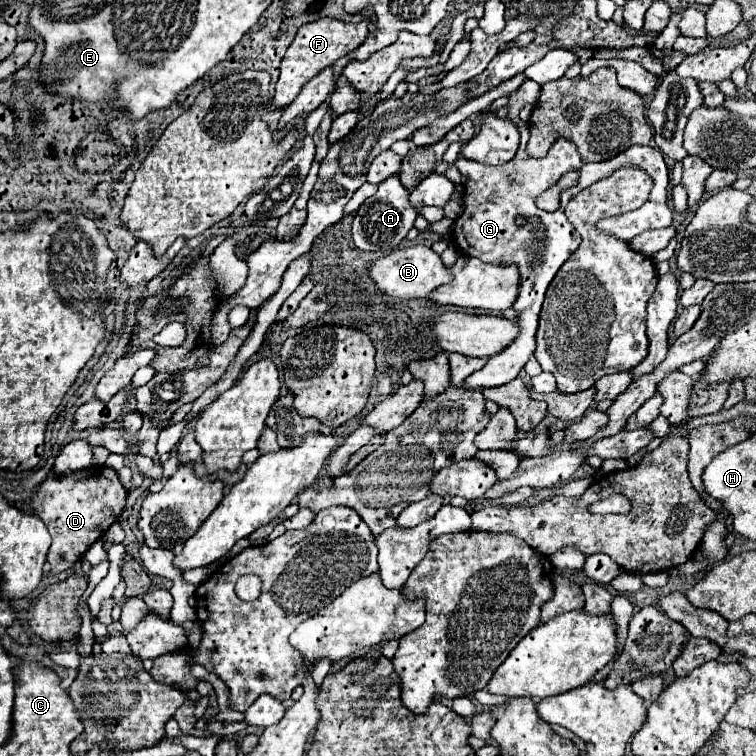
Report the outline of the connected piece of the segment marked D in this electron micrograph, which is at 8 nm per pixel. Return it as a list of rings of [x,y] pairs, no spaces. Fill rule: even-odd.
[[[92,465],[70,475],[50,475],[38,487],[32,507],[52,535],[52,545],[48,551],[50,573],[64,573],[72,569],[90,545],[102,539],[110,525],[118,521],[126,505],[126,495],[128,491],[120,483],[116,471],[106,465]]]

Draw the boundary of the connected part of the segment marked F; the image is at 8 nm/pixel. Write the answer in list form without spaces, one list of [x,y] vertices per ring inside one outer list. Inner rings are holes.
[[[318,19],[314,23],[308,23],[304,27],[298,29],[298,35],[294,37],[292,45],[288,47],[282,65],[280,65],[280,79],[276,83],[276,93],[270,101],[270,111],[274,109],[284,109],[292,103],[292,99],[300,93],[300,89],[304,87],[304,83],[308,83],[312,77],[316,77],[322,69],[334,65],[340,57],[348,55],[350,51],[354,51],[368,35],[368,21],[360,21],[360,23],[344,23],[338,19]]]

